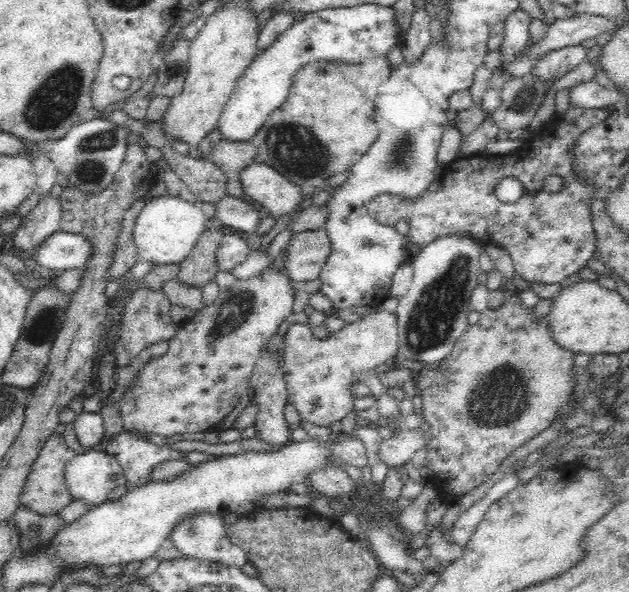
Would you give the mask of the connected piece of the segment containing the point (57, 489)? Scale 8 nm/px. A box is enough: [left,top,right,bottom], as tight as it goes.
[20,433,75,515]

